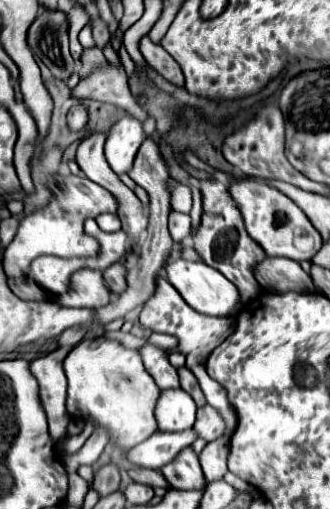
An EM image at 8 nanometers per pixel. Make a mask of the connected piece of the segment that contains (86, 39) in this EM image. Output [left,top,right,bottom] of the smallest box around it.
[79,20,95,48]

